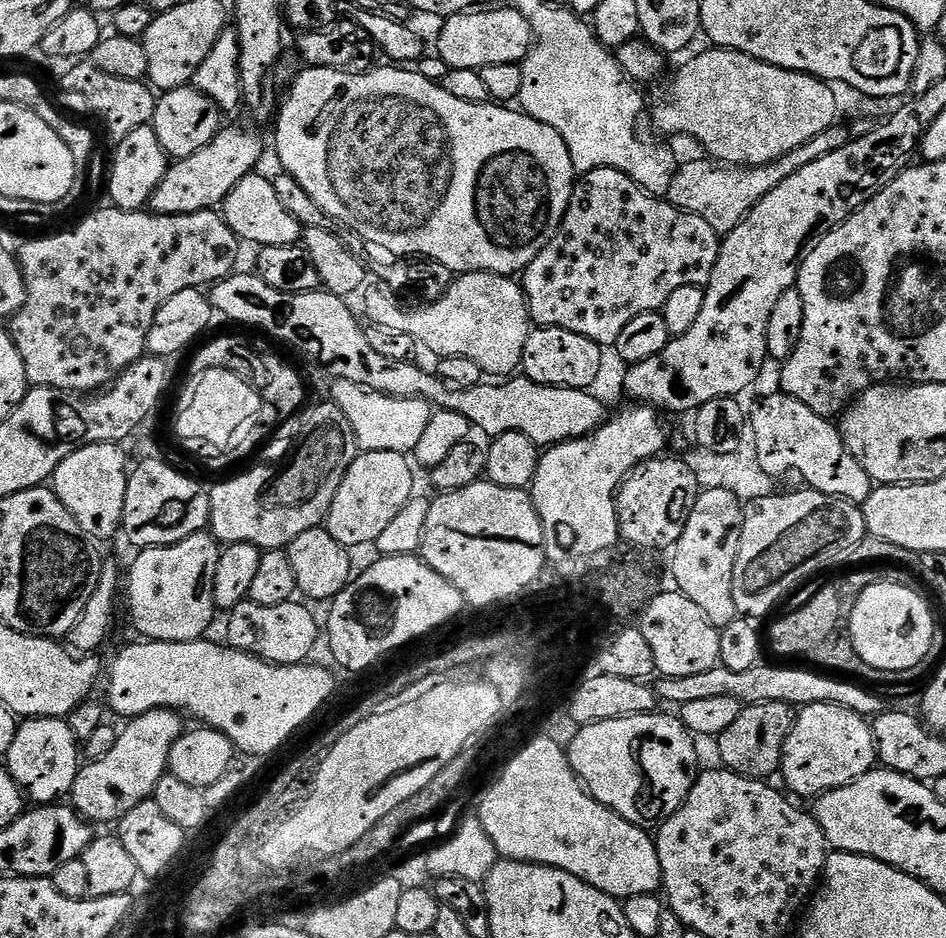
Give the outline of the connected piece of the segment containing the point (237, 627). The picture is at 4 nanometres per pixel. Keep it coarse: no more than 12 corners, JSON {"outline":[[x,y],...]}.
{"outline":[[304,602],[227,613],[231,647],[302,664],[322,628]]}

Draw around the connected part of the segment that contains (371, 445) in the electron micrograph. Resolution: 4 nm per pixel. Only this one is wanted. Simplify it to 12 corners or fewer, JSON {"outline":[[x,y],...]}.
{"outline":[[332,380],[360,452],[415,453],[434,411]]}

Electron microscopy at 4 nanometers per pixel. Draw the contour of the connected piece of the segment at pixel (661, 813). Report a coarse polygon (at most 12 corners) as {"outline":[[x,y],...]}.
{"outline":[[675,715],[585,724],[566,748],[588,795],[645,830],[702,771]]}

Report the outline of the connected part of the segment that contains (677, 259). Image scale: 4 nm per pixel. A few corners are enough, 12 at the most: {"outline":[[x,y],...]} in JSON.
{"outline":[[613,168],[522,273],[538,328],[601,346],[722,236]]}

